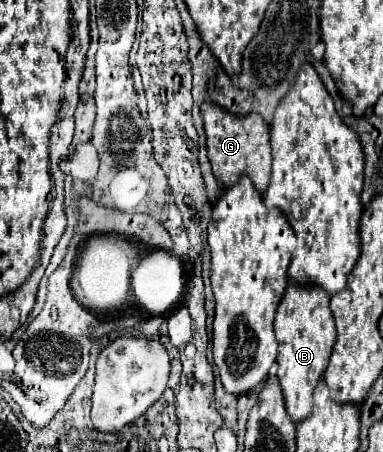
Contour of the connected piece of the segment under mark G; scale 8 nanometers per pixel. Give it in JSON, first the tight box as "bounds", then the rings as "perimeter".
{"bounds":[201,102,271,194],"perimeter":[[[205,102],[201,106],[201,116],[207,132],[207,156],[215,178],[229,188],[241,176],[249,176],[253,186],[263,194],[269,188],[271,178],[271,144],[269,144],[269,126],[259,114],[249,114],[247,118],[235,118],[219,106]]]}

